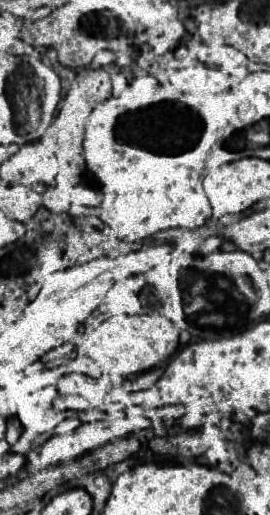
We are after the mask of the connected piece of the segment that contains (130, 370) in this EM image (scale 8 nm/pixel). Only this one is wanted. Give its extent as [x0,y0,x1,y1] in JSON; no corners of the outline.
[88,300,180,376]

